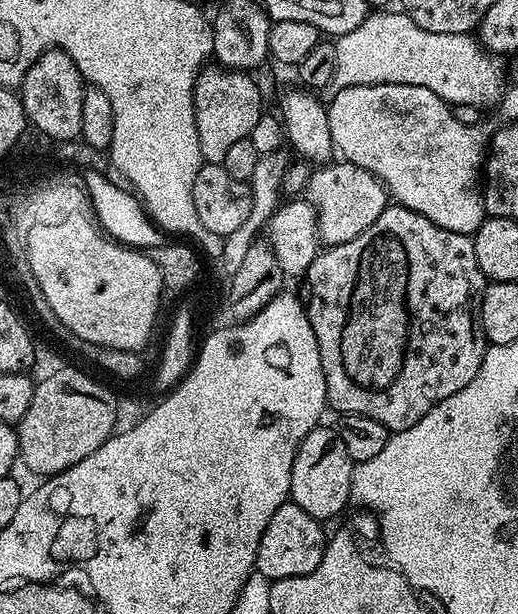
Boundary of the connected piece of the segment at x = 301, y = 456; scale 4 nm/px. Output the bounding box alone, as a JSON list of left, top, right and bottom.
[289,425,354,521]

